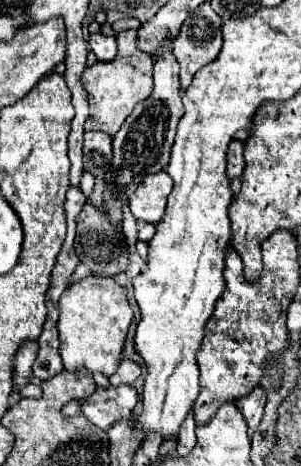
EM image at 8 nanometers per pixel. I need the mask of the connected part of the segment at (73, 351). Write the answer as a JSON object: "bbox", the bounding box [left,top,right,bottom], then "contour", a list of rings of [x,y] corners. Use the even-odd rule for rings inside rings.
{"bbox":[60,276,132,376],"contour":[[[88,276],[80,282],[70,284],[62,294],[60,302],[60,356],[68,372],[102,372],[112,376],[118,370],[128,326],[132,322],[132,308],[126,298],[126,290],[118,286],[112,278]]]}

